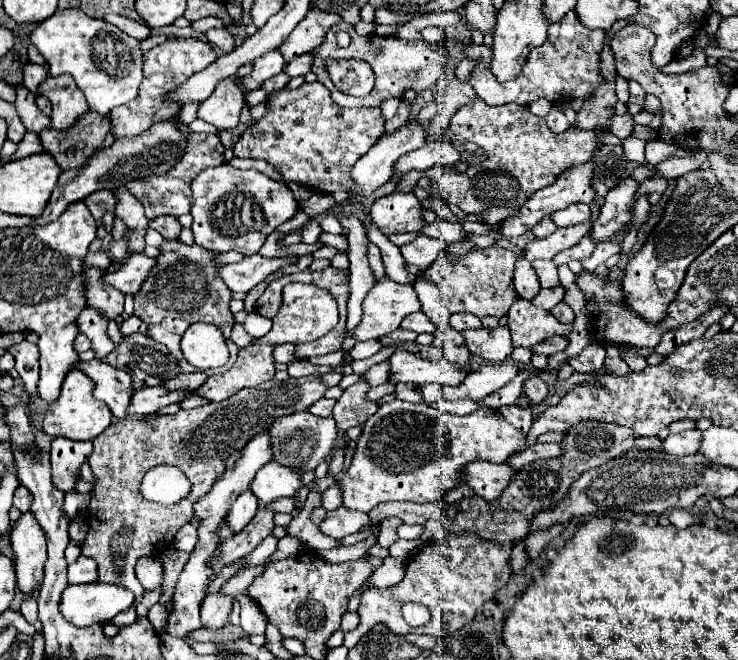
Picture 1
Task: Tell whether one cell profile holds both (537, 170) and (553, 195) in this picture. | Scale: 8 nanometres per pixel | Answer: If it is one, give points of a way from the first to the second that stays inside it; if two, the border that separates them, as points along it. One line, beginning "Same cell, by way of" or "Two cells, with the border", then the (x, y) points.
Two cells, with the border (496, 229), (503, 222), (503, 219), (516, 215), (531, 195), (555, 183), (559, 175), (568, 171), (571, 167), (584, 165), (592, 160)

